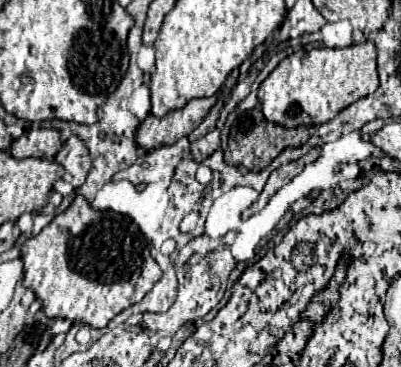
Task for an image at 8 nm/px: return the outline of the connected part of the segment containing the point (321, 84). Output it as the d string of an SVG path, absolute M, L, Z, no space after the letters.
M366 41L344 49L316 47L292 53L290 57L282 59L278 67L262 81L258 89L258 99L262 103L264 117L276 125L322 125L334 119L342 109L346 109L354 101L374 93L376 89L376 47Z

